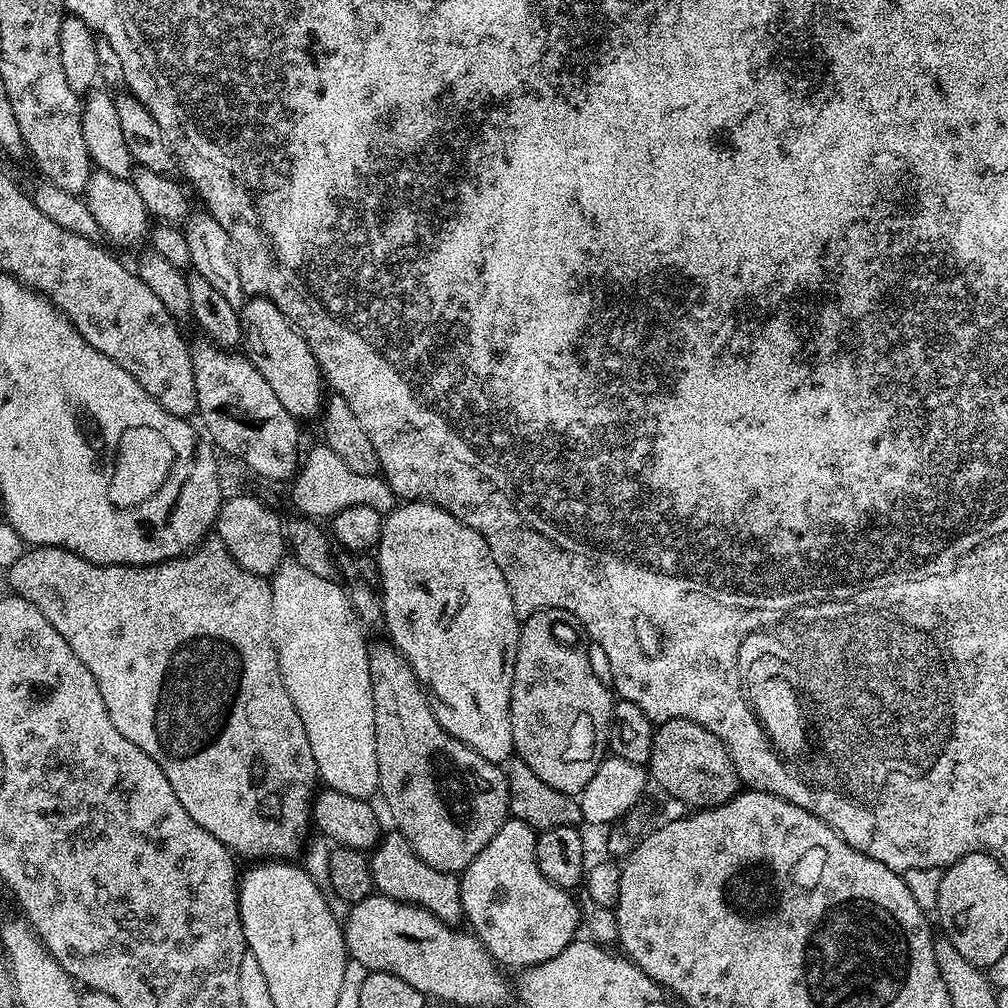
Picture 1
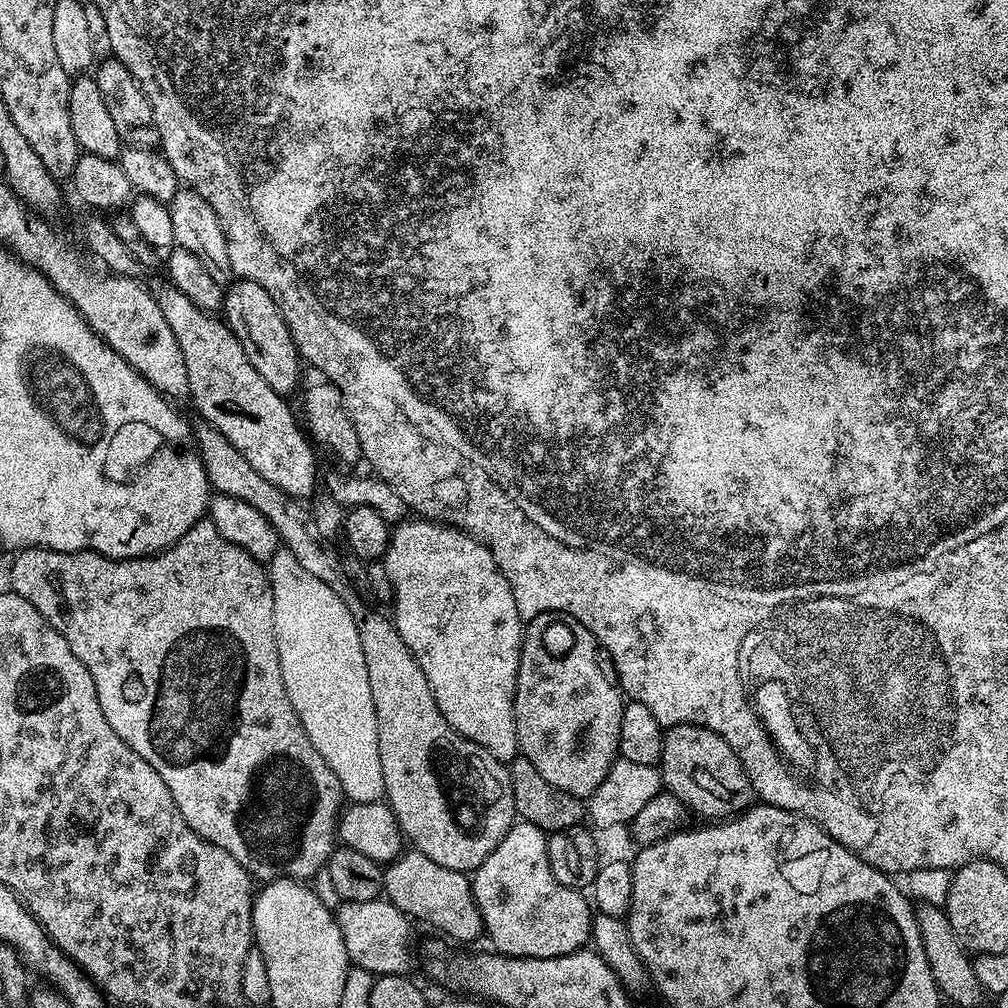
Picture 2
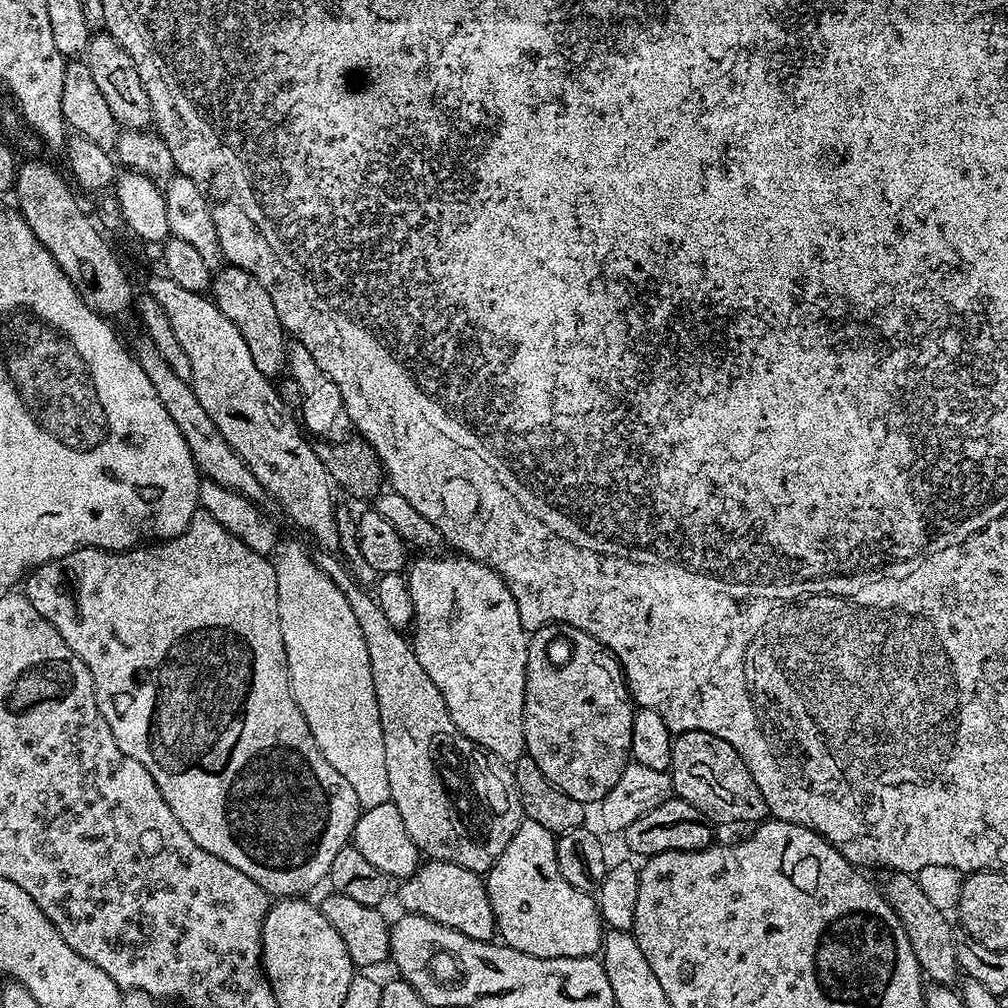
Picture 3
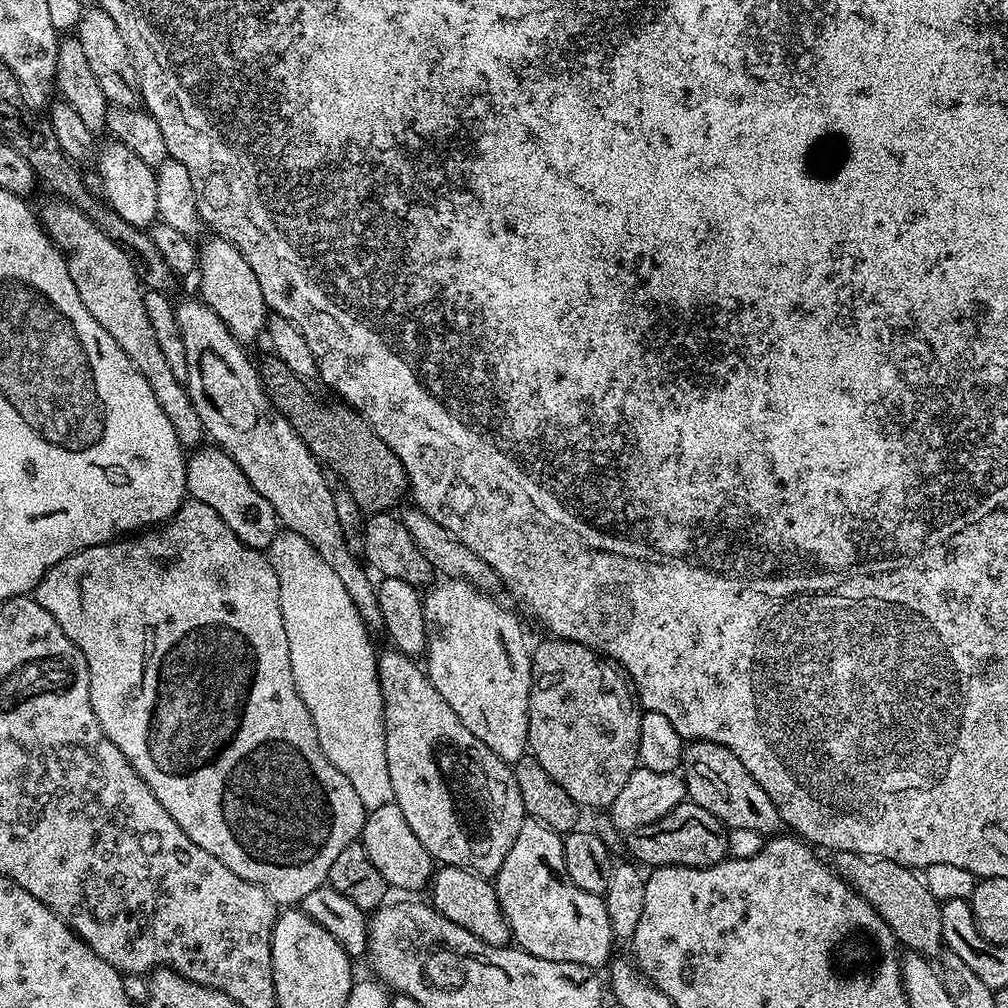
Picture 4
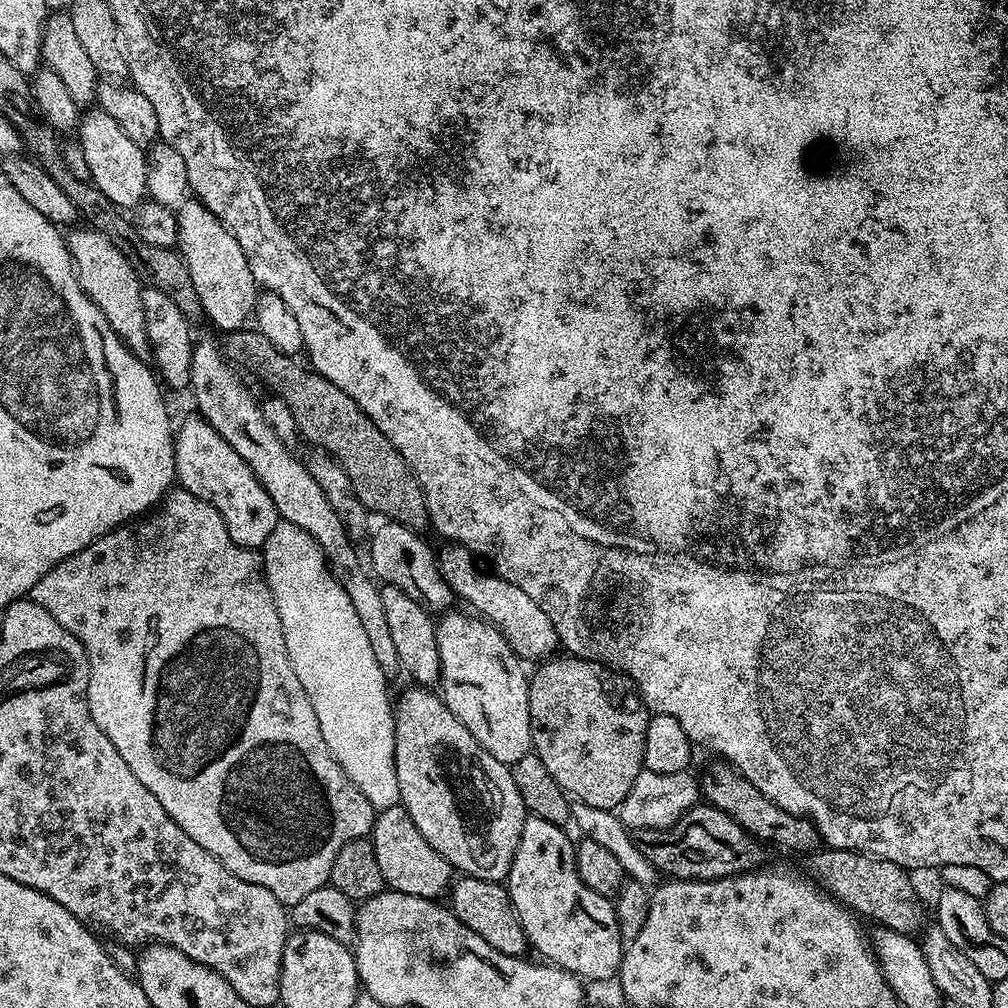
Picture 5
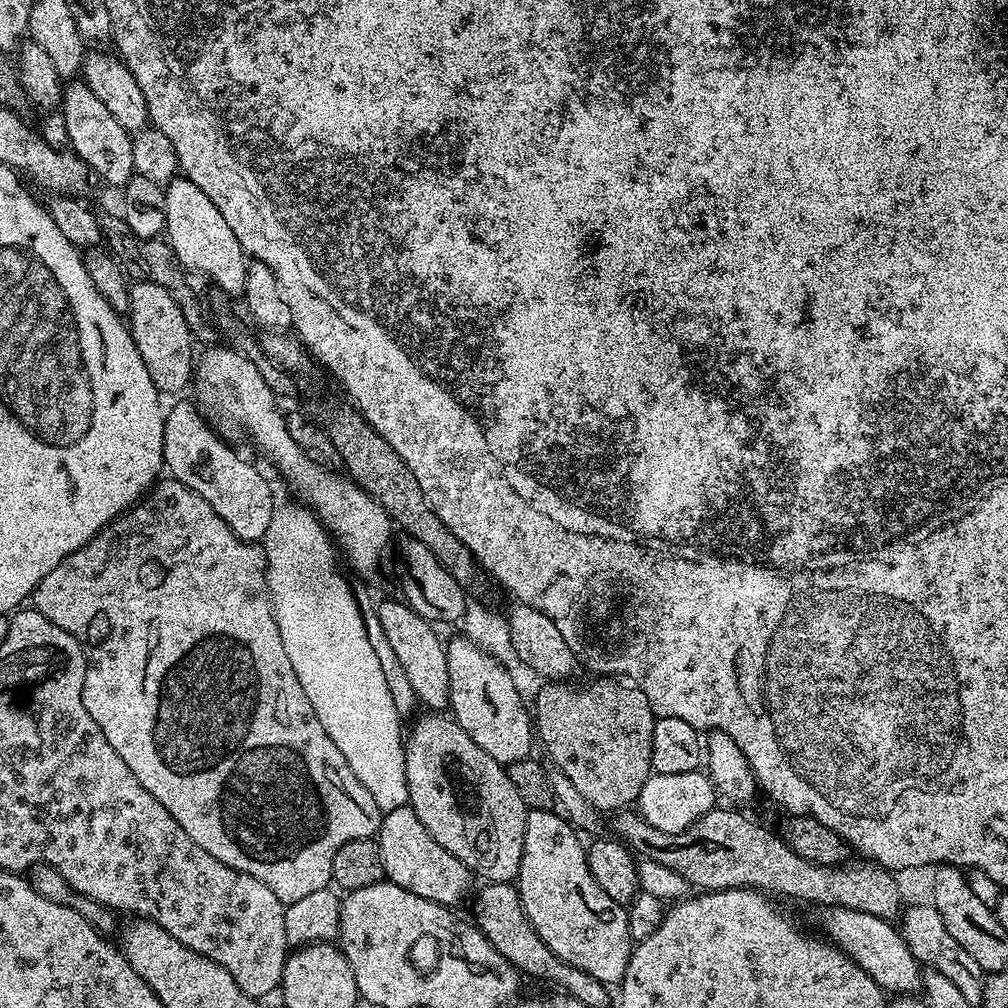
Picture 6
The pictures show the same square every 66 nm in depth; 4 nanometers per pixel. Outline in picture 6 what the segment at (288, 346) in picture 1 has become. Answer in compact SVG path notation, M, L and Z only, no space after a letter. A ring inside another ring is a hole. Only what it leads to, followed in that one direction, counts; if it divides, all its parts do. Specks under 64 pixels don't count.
M187 178L170 181L164 188L166 222L163 235L174 250L178 262L185 272L205 276L216 288L221 288L228 296L239 297L244 291L249 257L238 242L234 230L230 230L226 218L222 218L218 206L206 198L203 190L198 190L194 182Z

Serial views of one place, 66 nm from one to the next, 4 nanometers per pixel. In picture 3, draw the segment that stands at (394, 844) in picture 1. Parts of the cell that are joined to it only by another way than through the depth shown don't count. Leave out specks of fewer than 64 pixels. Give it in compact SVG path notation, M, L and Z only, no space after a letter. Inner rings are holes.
M425 859L416 869L413 876L399 881L400 900L404 903L403 911L414 916L425 916L430 922L442 922L442 926L450 926L450 930L458 930L458 934L466 934L466 938L475 940L493 939L496 932L496 919L490 906L490 894L485 877L474 870L466 870L466 866L458 866L445 860Z

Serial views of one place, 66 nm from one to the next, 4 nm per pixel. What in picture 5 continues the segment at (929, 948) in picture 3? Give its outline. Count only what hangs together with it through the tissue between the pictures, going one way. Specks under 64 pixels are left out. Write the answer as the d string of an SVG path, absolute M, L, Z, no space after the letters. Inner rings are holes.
M828 848L823 851L817 851L811 857L811 879L834 899L839 900L844 907L852 909L865 921L873 920L873 925L883 926L907 936L919 933L925 927L924 904L908 877L911 875L905 869L886 858L878 858L865 852L851 852L845 848Z

